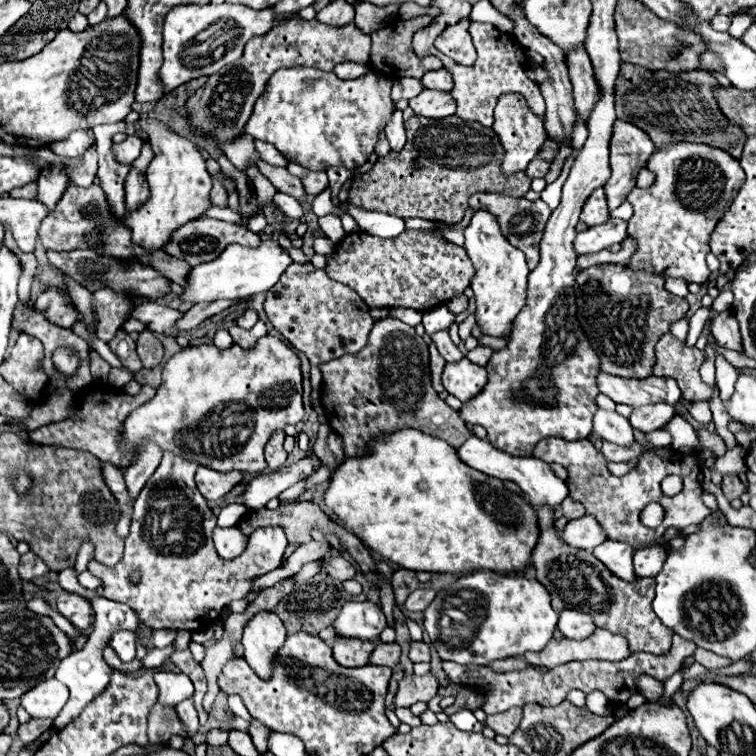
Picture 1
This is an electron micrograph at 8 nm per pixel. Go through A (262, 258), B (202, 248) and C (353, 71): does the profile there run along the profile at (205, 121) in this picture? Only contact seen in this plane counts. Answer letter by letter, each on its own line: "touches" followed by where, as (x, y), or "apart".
A: apart
B: apart
C: touches (350, 61)

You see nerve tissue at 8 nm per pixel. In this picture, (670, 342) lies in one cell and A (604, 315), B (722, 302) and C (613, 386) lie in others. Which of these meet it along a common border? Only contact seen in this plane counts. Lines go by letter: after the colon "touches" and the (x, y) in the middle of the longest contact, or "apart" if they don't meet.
A: touches (654, 350)
B: apart
C: touches (671, 378)

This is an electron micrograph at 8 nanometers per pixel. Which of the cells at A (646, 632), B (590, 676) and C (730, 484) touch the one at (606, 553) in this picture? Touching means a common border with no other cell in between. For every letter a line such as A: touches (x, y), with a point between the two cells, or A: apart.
A: touches (611, 570)
B: apart
C: apart

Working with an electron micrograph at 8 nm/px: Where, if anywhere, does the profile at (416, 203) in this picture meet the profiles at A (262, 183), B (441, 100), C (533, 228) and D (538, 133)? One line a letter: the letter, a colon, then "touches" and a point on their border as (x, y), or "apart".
A: apart
B: touches (433, 118)
C: touches (493, 193)
D: touches (502, 155)

